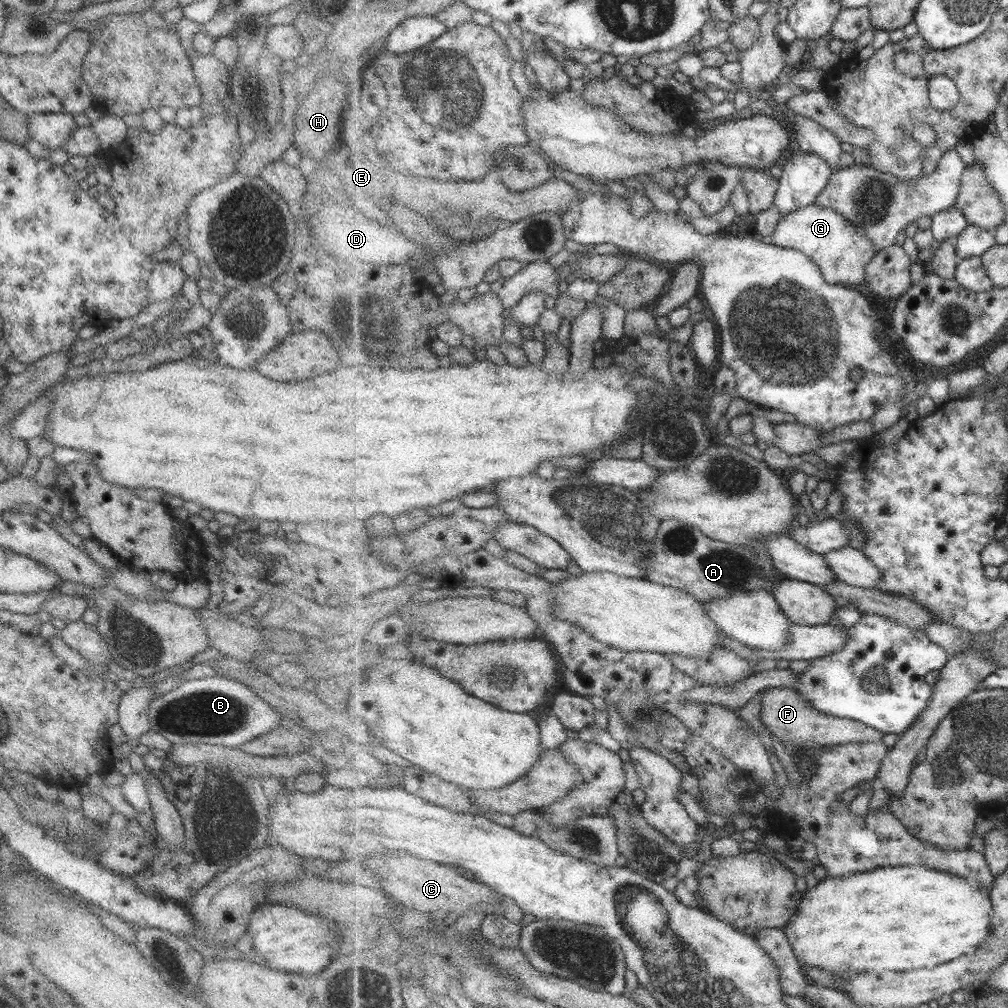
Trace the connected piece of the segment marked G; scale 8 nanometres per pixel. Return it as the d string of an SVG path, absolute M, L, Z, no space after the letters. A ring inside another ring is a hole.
M816 203L781 216L770 236L770 243L804 252L822 270L828 283L845 283L852 287L865 288L867 263L877 254L874 242L862 234L850 219L843 218L837 210Z

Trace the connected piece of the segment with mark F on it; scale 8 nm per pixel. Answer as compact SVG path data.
M775 687L766 689L760 700L760 720L773 734L792 746L793 744L816 744L816 746L844 745L858 742L878 742L883 740L884 733L867 723L837 718L833 714L823 714L810 705L794 688Z

